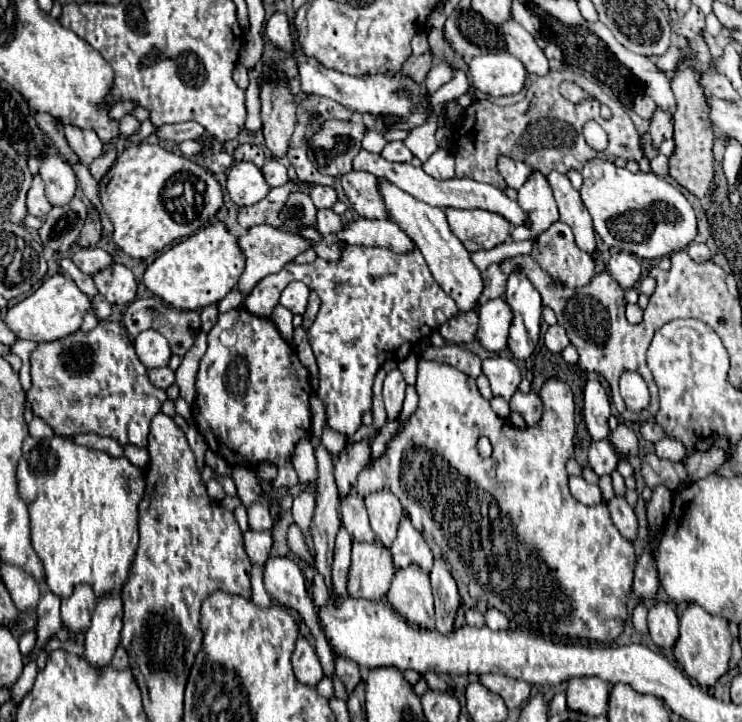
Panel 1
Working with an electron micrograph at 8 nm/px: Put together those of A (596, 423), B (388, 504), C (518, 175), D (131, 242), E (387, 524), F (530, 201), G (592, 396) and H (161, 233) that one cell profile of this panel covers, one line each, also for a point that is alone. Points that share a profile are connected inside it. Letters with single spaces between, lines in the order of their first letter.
A G
B E
C
D H
F

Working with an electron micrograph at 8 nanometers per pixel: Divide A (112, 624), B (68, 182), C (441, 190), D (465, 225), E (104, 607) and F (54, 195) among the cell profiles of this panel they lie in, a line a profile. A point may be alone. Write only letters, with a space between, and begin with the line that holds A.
A E
B F
C
D

